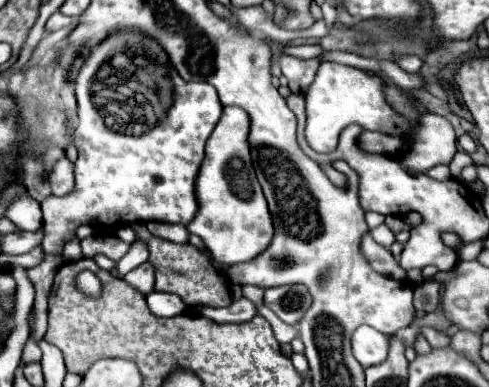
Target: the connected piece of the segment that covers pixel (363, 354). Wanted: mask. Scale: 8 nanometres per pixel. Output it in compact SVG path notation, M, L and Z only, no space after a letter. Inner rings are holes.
M360 326L354 336L352 336L352 350L354 350L354 358L364 366L372 366L372 364L380 364L386 360L388 356L388 336L384 336L382 332L370 328L370 326Z

